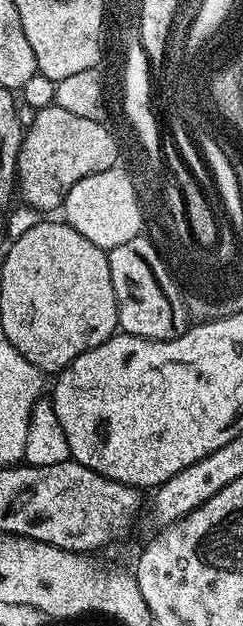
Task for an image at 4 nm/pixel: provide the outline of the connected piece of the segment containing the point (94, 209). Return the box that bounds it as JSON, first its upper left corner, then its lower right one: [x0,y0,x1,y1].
[63,167,146,251]

